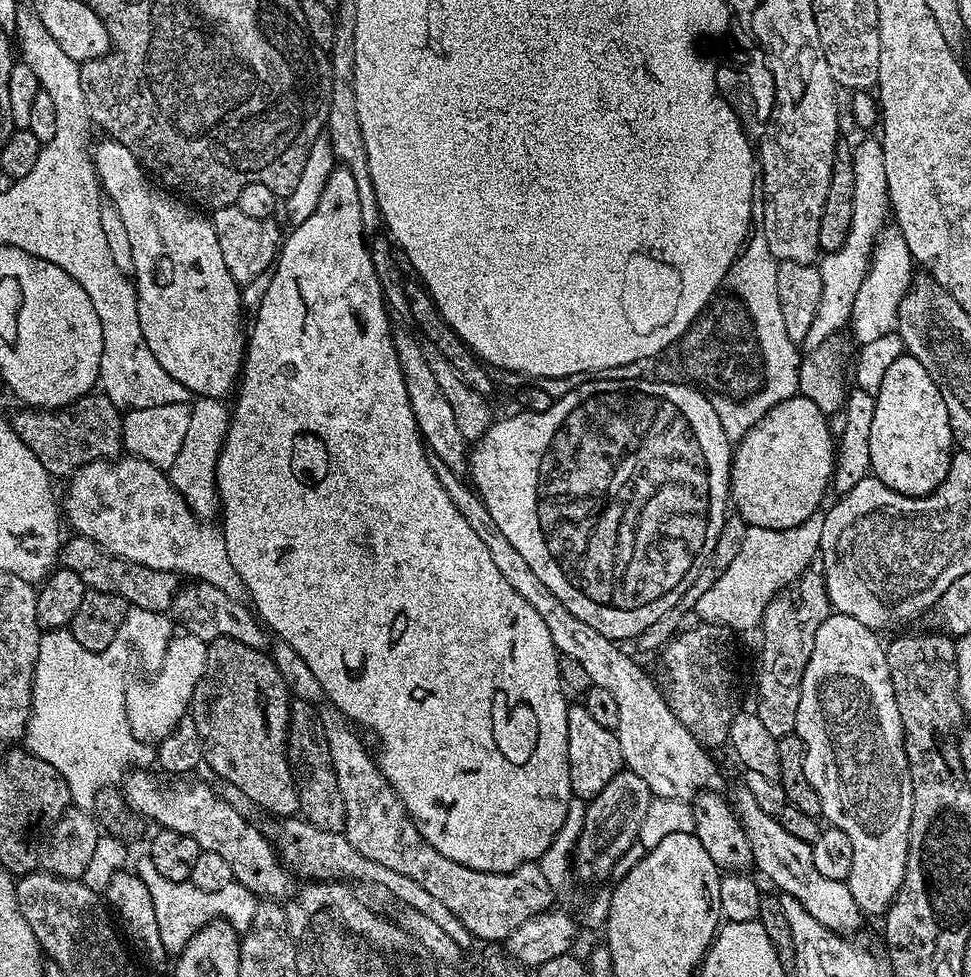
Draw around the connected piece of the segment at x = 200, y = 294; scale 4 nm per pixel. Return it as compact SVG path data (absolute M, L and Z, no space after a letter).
M111 138L102 140L91 153L92 162L103 195L122 214L130 233L142 338L162 370L197 397L227 397L242 371L246 328L240 325L241 285L228 269L221 233L213 221L212 225L204 216L192 216L183 199L153 183L126 146Z

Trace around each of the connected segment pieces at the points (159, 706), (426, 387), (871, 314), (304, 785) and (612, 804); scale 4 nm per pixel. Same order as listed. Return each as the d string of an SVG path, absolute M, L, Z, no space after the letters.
M173 635L162 666L145 684L133 683L124 693L132 733L145 742L158 742L176 729L176 723L189 711L192 695L206 670L208 645L196 636Z
M399 332L393 335L392 341L394 350L398 354L398 362L402 366L406 394L410 394L410 410L414 410L418 430L426 441L427 449L435 456L435 459L441 460L452 472L463 473L470 455L469 441L462 438L462 430L458 430L458 422L454 418L450 402L446 402L446 394L442 394L430 366L426 366L426 354L422 354L421 341L408 332Z
M885 227L876 237L876 247L872 250L872 265L868 268L857 297L854 298L854 307L851 311L849 329L859 345L874 342L875 339L882 338L883 334L895 331L897 310L913 275L914 261L906 246L906 238L902 238L899 228Z
M293 699L290 704L290 715L286 720L288 763L300 799L299 815L308 823L318 826L318 830L343 832L346 822L346 802L342 802L342 794L336 785L334 762L330 758L330 742L326 742L324 721L321 713L316 711L318 710L315 705Z
M621 770L617 776L606 782L602 794L587 801L585 821L574 849L574 872L582 881L604 880L612 872L612 867L639 841L642 818L650 810L652 791L638 774Z

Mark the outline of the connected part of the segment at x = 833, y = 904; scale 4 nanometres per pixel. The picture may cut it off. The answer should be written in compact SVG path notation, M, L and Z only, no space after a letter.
M737 787L734 807L736 817L746 832L746 838L750 840L752 851L752 863L755 871L760 871L770 883L773 889L781 893L793 896L811 916L822 926L831 928L833 932L852 934L852 931L860 924L862 913L858 902L854 902L854 894L850 894L847 883L842 880L831 880L814 870L814 854L812 845L800 838L796 838L789 831L784 830L779 819L762 810L758 802L754 802L754 794L746 787Z

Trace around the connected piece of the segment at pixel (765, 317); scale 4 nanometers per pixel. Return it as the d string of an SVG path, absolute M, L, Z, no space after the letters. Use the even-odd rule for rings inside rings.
M756 230L749 235L745 245L740 249L740 255L730 266L726 282L738 296L742 297L747 306L748 313L751 314L753 327L757 335L770 342L776 342L776 354L768 358L768 386L763 387L743 402L736 402L732 412L727 408L727 403L716 404L716 412L721 420L728 422L732 420L736 424L751 426L763 418L772 407L786 402L794 395L799 393L798 374L799 364L802 357L801 349L798 344L790 340L786 334L785 322L778 306L777 275L778 261L774 254L770 254L770 246L766 242L763 231ZM767 339L767 340L766 340ZM800 350L800 351L799 351ZM770 386L770 389L768 387Z

